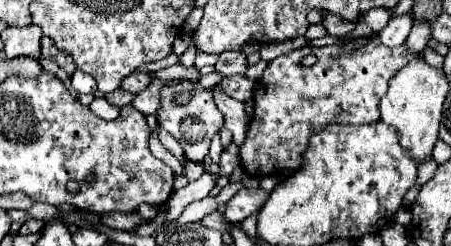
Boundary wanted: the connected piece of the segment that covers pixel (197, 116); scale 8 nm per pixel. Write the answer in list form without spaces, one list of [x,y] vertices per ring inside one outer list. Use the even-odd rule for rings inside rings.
[[[179,81],[175,85],[163,85],[161,87],[161,107],[157,111],[157,123],[159,127],[163,127],[165,131],[169,131],[183,147],[185,157],[189,161],[197,161],[201,163],[205,159],[205,155],[209,153],[209,143],[213,139],[213,135],[223,127],[223,115],[217,109],[215,101],[213,101],[213,93],[211,89],[205,89],[201,85],[193,85],[191,81]],[[185,89],[195,89],[195,95],[191,99],[191,103],[187,107],[175,107],[173,105],[173,93],[177,91],[185,91]]]

